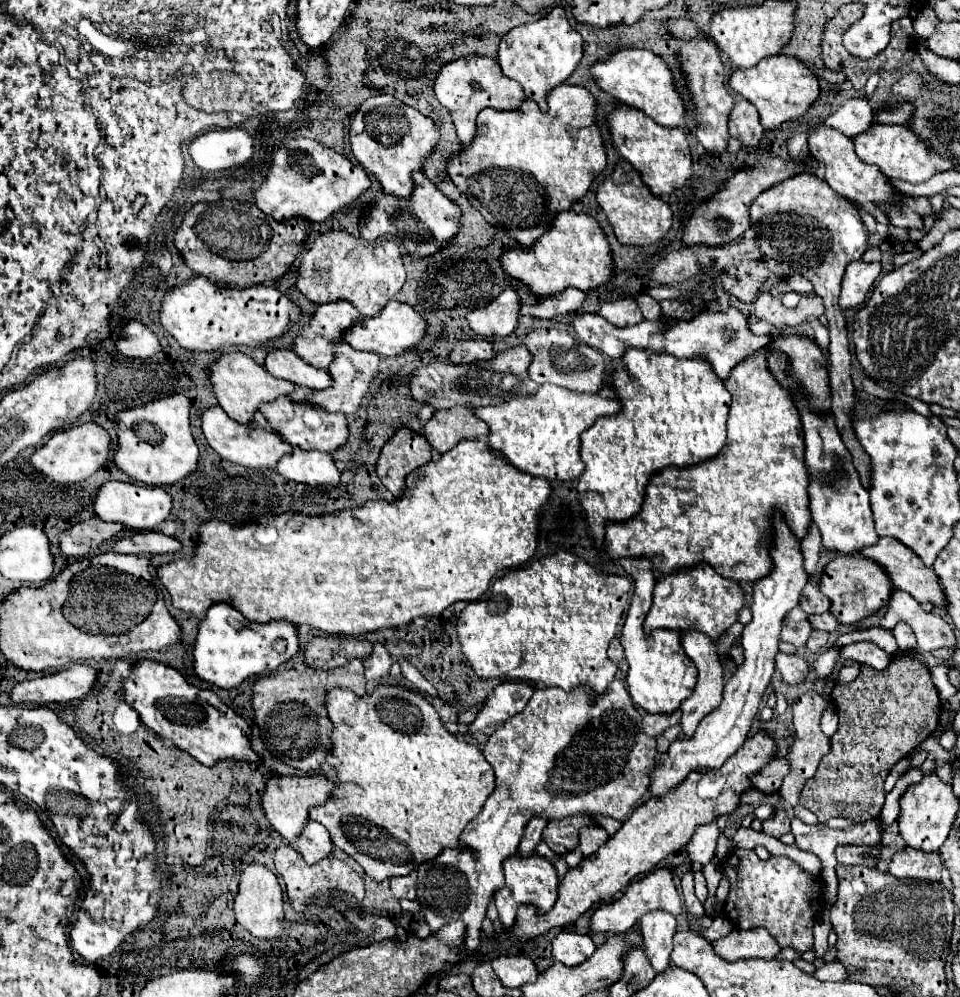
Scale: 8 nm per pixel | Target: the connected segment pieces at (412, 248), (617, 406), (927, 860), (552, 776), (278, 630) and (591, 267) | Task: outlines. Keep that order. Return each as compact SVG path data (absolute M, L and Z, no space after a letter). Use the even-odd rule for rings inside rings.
M413 172L413 180L415 190L409 200L391 194L381 194L371 212L365 216L365 222L359 222L359 232L365 240L395 236L401 240L413 260L421 260L425 256L445 250L453 242L461 228L461 208L443 192L439 192L437 186L423 172Z
M543 384L529 398L511 398L499 406L481 406L475 414L489 424L489 446L501 450L521 472L547 480L575 480L583 472L579 436L595 424L595 418L617 414L621 408L623 404L617 398L577 394L561 386Z
M903 848L893 856L889 872L897 878L919 878L929 882L941 882L943 862L937 852L925 854L915 848Z
M621 680L609 684L593 706L585 688L573 688L569 692L561 688L537 688L525 710L505 720L485 744L483 756L497 774L497 790L487 798L481 814L461 834L461 842L471 846L477 854L471 850L445 850L435 860L429 860L417 868L417 900L421 902L431 934L445 926L451 918L461 918L465 922L463 952L477 950L481 944L481 924L485 920L487 906L495 898L495 892L505 886L501 862L517 852L527 822L535 816L561 820L583 814L605 814L625 820L643 800L649 788L649 776L657 760L655 746L655 738L643 732L641 714Z
M215 604L209 608L207 616L199 624L199 634L195 642L195 672L199 678L219 686L235 688L251 676L261 676L277 670L283 662L299 654L301 642L297 626L291 622L269 622L255 624L243 618L229 604Z
M573 210L559 212L545 236L541 236L527 252L523 248L515 248L503 254L501 264L509 276L521 280L541 296L563 292L569 286L587 292L591 288L609 284L615 268L613 252L599 222L587 214L577 214Z

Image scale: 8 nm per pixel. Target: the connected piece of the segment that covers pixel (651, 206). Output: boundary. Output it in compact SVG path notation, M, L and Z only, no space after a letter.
M625 160L599 186L597 202L603 208L603 212L607 214L617 240L627 246L655 244L655 242L663 240L665 234L673 226L673 214L671 214L669 204L663 198L653 196L649 186L645 186L641 174L637 174L637 170L633 170L633 166L629 166L629 162L625 162Z

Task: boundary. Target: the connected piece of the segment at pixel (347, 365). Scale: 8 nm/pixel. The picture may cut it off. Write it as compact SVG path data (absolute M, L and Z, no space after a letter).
M337 342L335 344L335 360L329 366L329 374L333 378L333 386L327 390L315 390L309 396L309 402L315 406L321 406L329 412L343 412L347 416L357 414L361 404L365 402L369 388L373 384L373 378L379 372L379 362L381 356L377 354L369 354L369 352L361 352L361 350L353 350L353 346L345 344L345 342Z

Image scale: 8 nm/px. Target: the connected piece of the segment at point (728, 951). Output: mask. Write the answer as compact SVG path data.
M753 928L753 930L733 930L729 936L717 940L715 952L729 962L741 958L773 960L781 952L781 946L777 946L777 940L767 930Z

